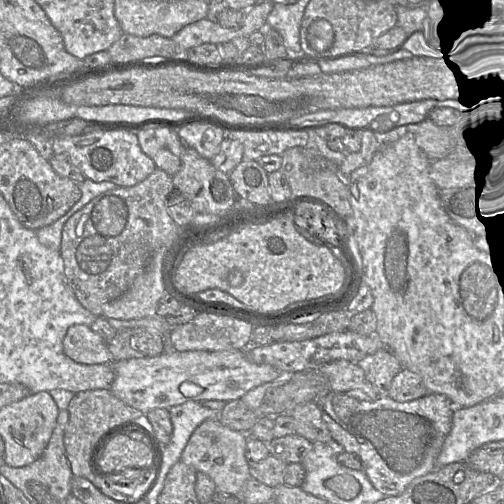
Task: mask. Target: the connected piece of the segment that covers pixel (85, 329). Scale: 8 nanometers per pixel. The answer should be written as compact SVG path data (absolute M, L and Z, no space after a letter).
M75 324L68 328L63 339L63 351L76 363L92 365L113 362L105 340L90 326Z

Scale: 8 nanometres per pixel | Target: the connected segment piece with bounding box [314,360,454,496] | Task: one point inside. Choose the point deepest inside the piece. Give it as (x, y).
(396, 442)

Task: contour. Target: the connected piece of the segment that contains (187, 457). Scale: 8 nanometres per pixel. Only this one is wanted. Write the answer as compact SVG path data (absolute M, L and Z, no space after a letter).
M217 418L203 421L192 433L185 446L181 461L209 476L216 485L216 491L225 495L240 496L250 476L250 467L245 451L248 435L224 426Z

